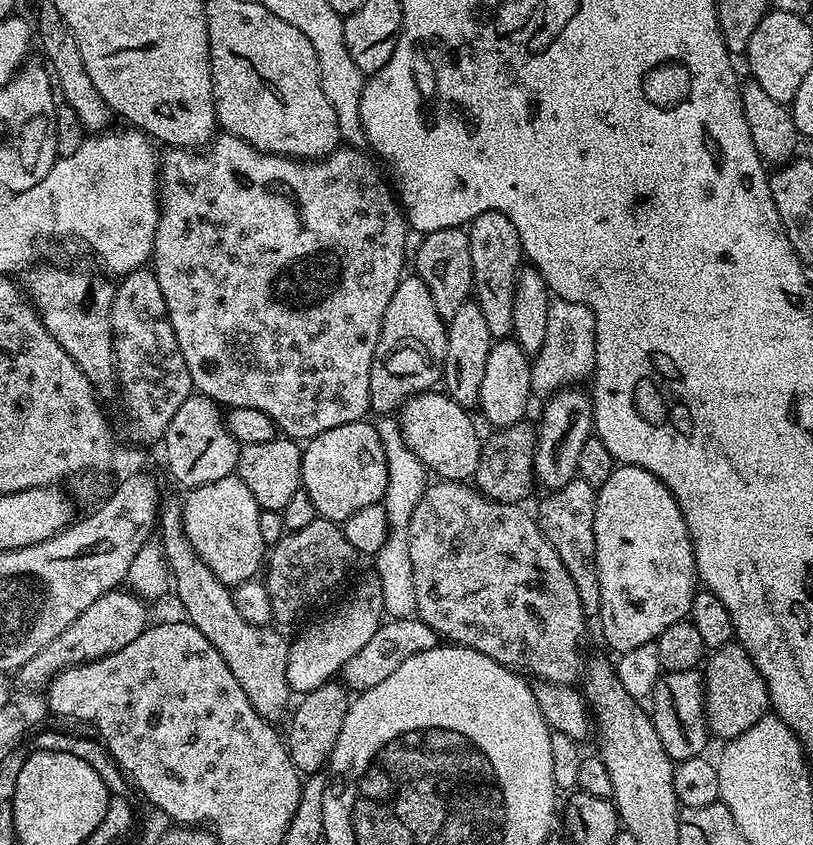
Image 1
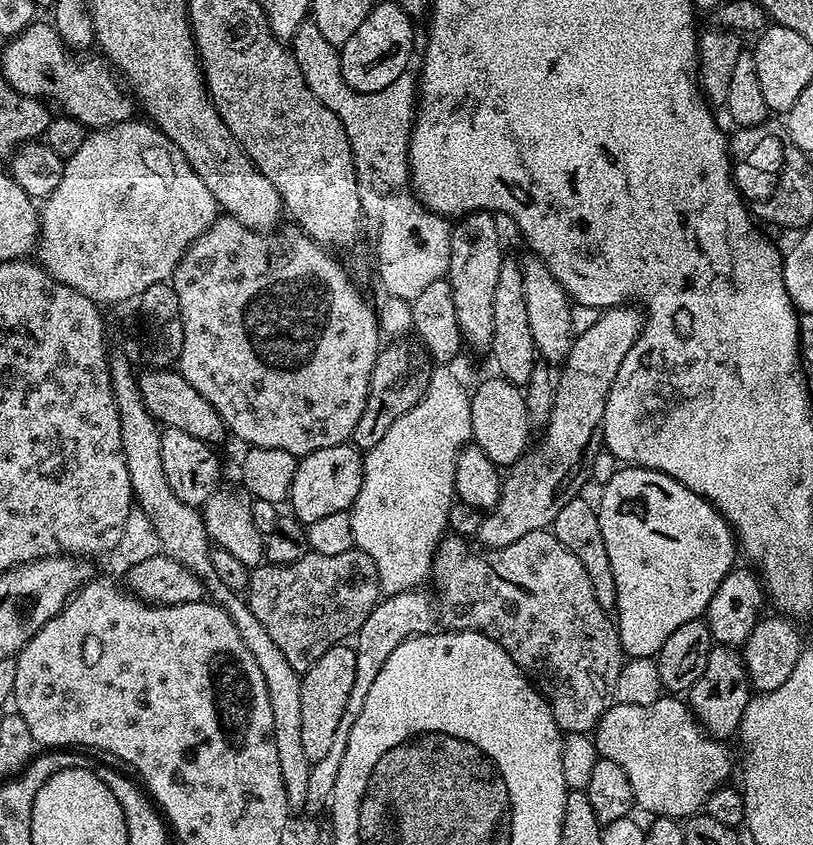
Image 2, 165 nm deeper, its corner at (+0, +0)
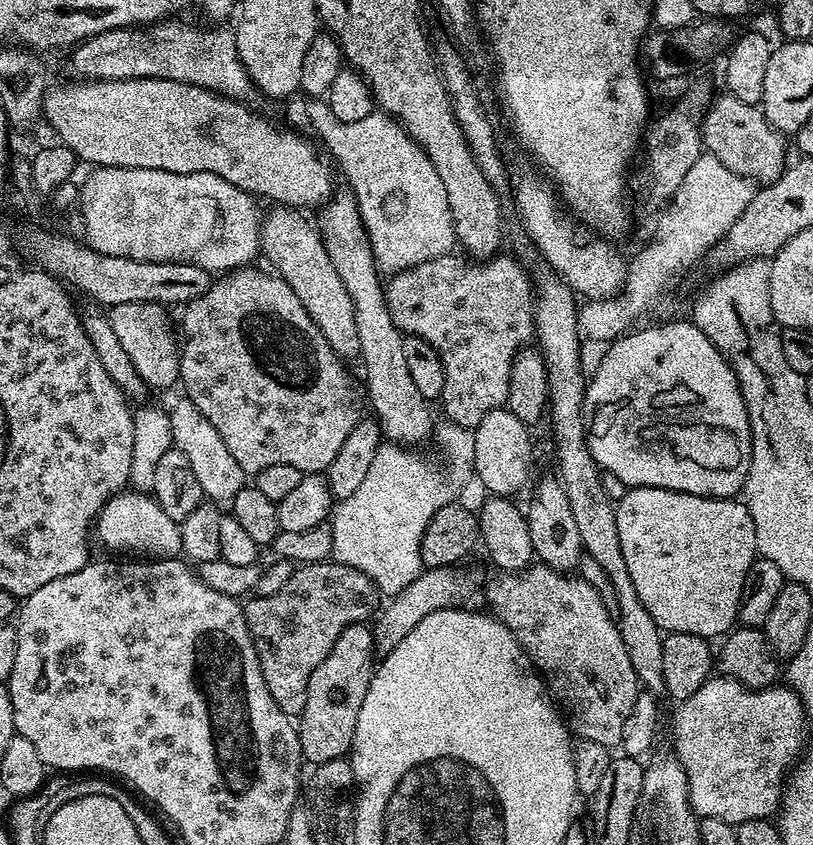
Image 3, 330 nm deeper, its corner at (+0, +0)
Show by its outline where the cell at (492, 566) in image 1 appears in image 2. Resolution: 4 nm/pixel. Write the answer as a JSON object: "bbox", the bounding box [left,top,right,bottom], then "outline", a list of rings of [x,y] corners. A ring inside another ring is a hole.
{"bbox":[430,530,624,733],"outline":[[[551,530],[526,534],[526,538],[518,538],[518,542],[510,542],[510,546],[505,548],[484,548],[480,552],[472,552],[468,556],[467,539],[461,538],[455,534],[448,534],[436,545],[436,552],[432,555],[432,570],[430,573],[431,583],[436,583],[436,592],[434,591],[434,607],[438,613],[438,620],[445,629],[458,632],[481,632],[484,636],[489,636],[491,640],[497,640],[510,654],[510,658],[520,671],[536,685],[536,689],[541,696],[548,701],[554,722],[559,726],[561,733],[586,732],[591,733],[596,725],[600,723],[602,714],[607,710],[614,700],[614,682],[618,682],[618,670],[622,670],[624,661],[624,648],[620,645],[620,636],[616,632],[616,625],[613,617],[598,606],[594,598],[594,586],[586,574],[586,566],[558,542],[558,538]]]}

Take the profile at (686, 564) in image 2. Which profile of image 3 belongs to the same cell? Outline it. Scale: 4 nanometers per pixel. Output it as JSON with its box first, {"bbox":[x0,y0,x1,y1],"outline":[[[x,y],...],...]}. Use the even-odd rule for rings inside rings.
{"bbox":[616,488,758,638],"outline":[[[629,488],[616,504],[616,521],[630,582],[661,630],[720,638],[737,623],[746,574],[758,558],[754,518],[744,503],[665,488]]]}

